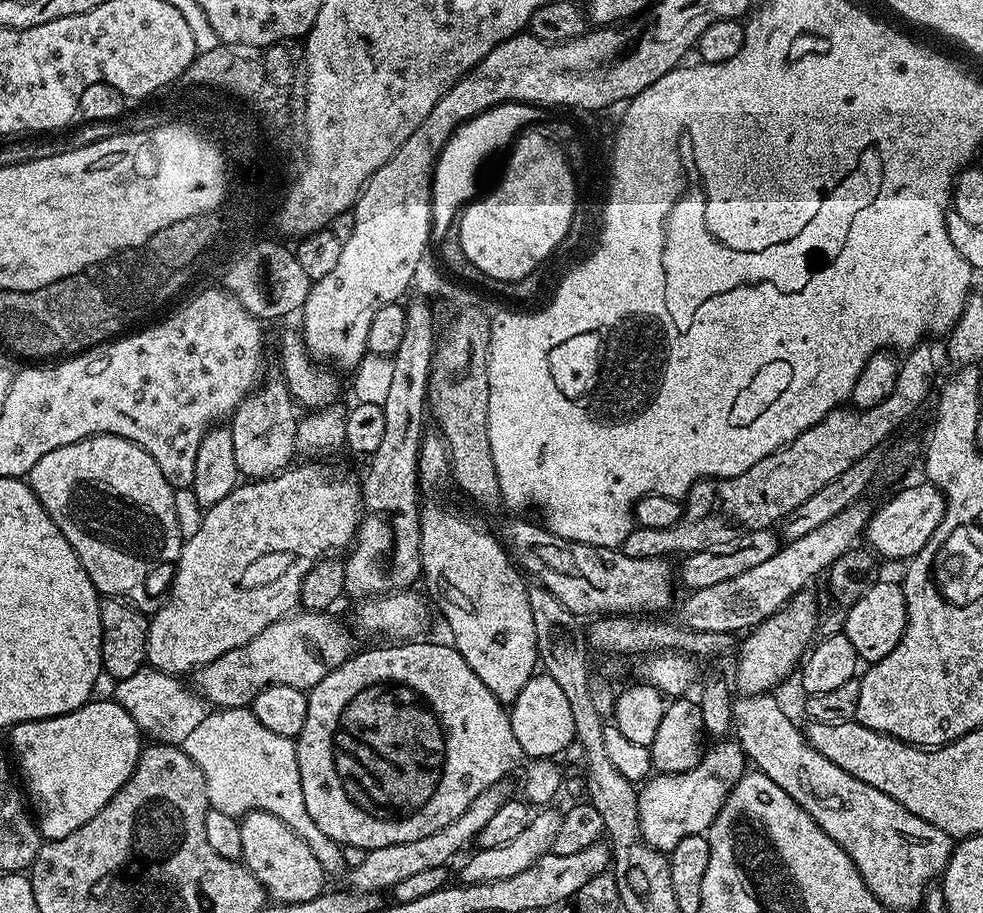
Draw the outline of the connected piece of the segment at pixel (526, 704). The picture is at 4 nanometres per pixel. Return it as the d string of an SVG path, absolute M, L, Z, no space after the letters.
M533 674L530 682L522 686L522 694L518 694L510 706L510 726L514 730L514 738L518 738L521 753L528 758L559 757L559 752L573 747L576 739L569 700L554 678L545 674Z

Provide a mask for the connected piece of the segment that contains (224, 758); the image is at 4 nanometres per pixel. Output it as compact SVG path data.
M222 708L212 710L183 742L185 754L202 770L208 795L208 807L222 810L240 818L247 812L266 811L281 819L298 836L305 840L325 873L343 873L345 849L335 844L306 814L302 799L302 780L298 774L298 756L293 737L274 734L247 708Z

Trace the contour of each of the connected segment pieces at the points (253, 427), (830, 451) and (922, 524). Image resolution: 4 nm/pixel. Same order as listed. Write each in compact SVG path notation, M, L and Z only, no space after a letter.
M265 379L262 386L247 396L230 417L234 438L234 462L237 473L244 478L275 476L289 463L287 460L296 452L298 408L283 379L275 379Z
M921 342L907 353L908 356L899 365L899 376L896 380L896 388L882 402L869 409L858 409L853 406L841 406L835 408L822 422L810 426L798 438L794 438L788 444L784 444L778 450L774 450L762 462L754 462L750 470L746 470L737 476L722 478L721 480L709 478L700 480L688 491L688 495L682 504L682 511L678 522L666 530L654 530L653 528L633 527L632 533L625 538L622 551L630 558L654 558L655 556L671 557L671 552L687 554L706 550L710 546L718 546L722 542L731 542L733 538L742 538L742 534L750 534L754 530L772 528L792 515L798 506L806 502L822 486L830 486L838 474L850 470L858 458L877 451L880 443L899 426L903 420L908 420L928 400L932 392L932 383L936 380L936 360L932 357L932 348L928 342Z
M927 482L920 485L912 484L901 492L896 492L877 512L873 511L868 517L866 525L867 547L875 552L877 557L888 560L900 559L907 561L909 557L917 556L930 542L930 534L938 530L939 517L944 515L948 501L938 488Z

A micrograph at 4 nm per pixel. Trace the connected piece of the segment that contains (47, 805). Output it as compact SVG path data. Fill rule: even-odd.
M93 698L78 710L61 716L14 724L11 725L10 732L12 732L10 752L14 757L19 779L30 797L34 819L44 840L66 838L66 834L90 822L90 818L94 818L94 814L98 814L98 810L102 810L102 806L106 806L106 802L110 802L110 798L114 798L114 794L118 794L120 787L128 781L142 751L142 743L140 744L142 731L135 724L134 718L112 698L108 700Z

